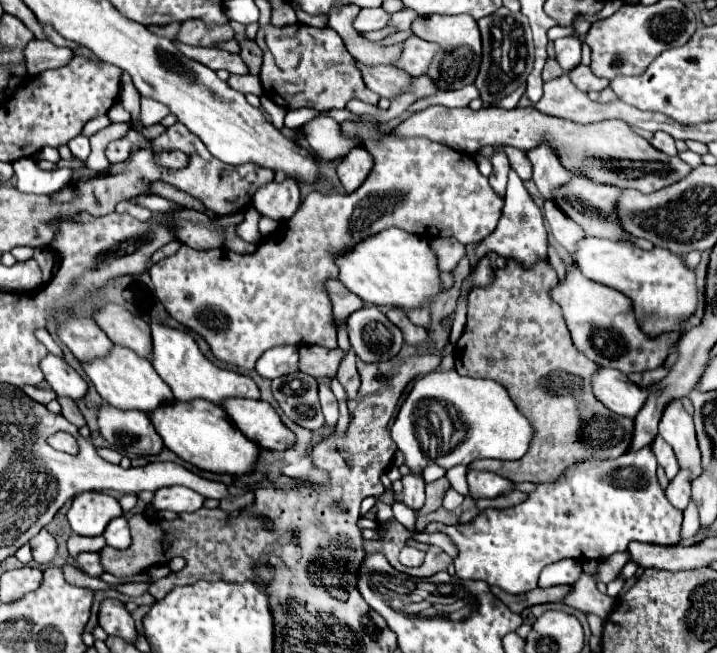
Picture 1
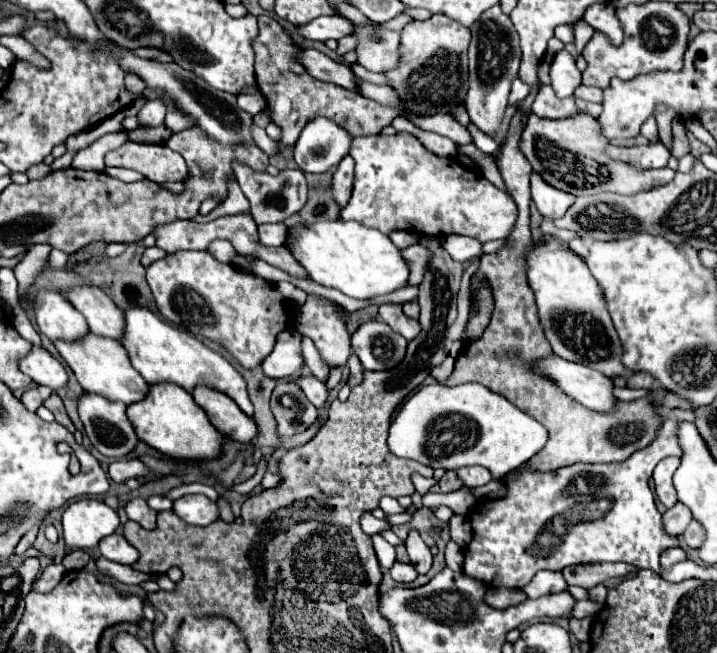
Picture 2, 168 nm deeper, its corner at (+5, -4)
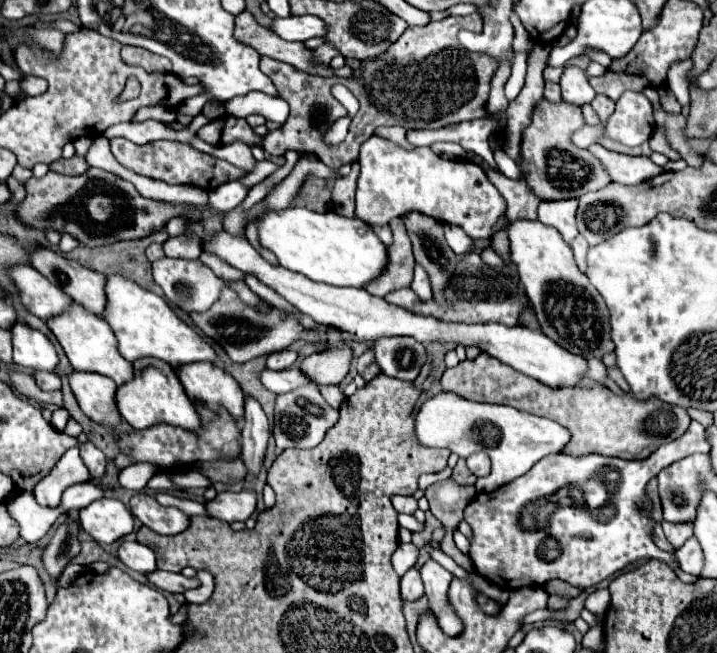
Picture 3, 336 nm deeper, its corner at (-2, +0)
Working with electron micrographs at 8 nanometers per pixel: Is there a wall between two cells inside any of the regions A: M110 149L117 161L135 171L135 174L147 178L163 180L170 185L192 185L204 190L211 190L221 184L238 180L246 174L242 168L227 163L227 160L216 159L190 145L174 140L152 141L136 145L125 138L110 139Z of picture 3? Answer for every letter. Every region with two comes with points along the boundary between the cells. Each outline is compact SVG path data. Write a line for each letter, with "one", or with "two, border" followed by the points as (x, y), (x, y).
A: one

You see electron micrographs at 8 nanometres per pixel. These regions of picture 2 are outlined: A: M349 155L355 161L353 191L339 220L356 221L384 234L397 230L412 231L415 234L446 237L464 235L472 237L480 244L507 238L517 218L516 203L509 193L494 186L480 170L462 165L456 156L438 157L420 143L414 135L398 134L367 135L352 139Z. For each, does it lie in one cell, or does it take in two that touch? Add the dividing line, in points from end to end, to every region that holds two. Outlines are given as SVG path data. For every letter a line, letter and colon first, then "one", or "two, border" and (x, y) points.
A: one

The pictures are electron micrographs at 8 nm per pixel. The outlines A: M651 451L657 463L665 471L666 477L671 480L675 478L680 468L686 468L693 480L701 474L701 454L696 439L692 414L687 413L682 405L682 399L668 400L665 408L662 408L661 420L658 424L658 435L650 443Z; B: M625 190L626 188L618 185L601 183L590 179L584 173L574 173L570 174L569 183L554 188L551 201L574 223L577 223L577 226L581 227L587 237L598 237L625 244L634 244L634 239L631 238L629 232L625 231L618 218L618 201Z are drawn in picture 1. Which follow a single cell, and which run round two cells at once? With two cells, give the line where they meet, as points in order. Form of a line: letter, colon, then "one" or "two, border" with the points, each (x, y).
A: two, border (658, 435), (672, 448), (680, 467)
B: one

